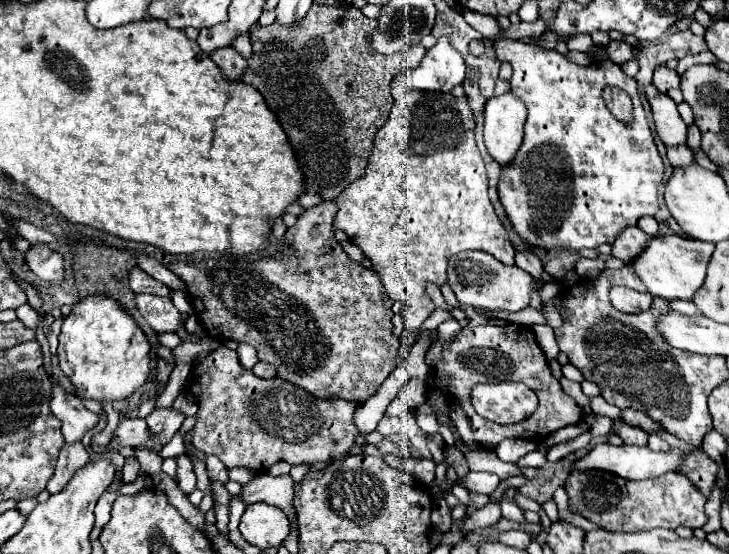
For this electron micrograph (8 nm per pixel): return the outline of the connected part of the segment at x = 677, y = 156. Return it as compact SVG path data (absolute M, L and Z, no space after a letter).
M679 144L679 146L673 146L673 148L667 146L667 158L669 158L671 166L689 166L689 164L695 162L693 152L685 144Z

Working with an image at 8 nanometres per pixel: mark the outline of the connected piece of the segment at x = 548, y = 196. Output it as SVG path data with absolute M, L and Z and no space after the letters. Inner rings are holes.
M493 40L493 48L495 48L495 54L497 54L497 60L499 62L509 62L511 68L513 68L513 78L511 78L511 92L523 100L525 108L527 108L527 122L525 122L525 138L523 138L523 144L513 160L511 166L503 168L503 174L501 174L501 180L499 180L499 198L507 210L507 216L515 228L515 232L529 244L529 246L535 246L535 248L551 248L555 244L563 246L563 248L569 248L569 250L577 250L577 248L597 248L601 244L611 244L615 240L615 236L623 230L623 228L629 228L629 226L637 226L637 220L641 216L655 216L655 212L659 210L659 202L657 202L657 186L659 182L663 180L663 162L661 162L661 156L657 152L657 146L653 142L653 136L651 136L651 130L649 130L649 124L647 124L647 118L645 118L645 112L643 112L643 106L641 106L641 100L639 100L639 94L637 94L637 82L629 76L625 76L621 72L621 68L617 64L613 64L611 60L605 60L601 64L587 64L587 66L579 66L579 64L573 64L569 62L565 56L557 54L555 50L541 50L537 46L531 46L527 42L521 42L521 40ZM605 86L617 86L621 90L625 90L631 100L633 100L633 120L629 124L625 122L619 122L605 106L603 98L601 98L601 92Z

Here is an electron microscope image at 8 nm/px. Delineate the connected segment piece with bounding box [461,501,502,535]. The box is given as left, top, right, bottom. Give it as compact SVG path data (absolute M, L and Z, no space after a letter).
M489 501L483 508L476 510L465 520L461 530L467 535L471 531L495 524L501 516L500 502Z

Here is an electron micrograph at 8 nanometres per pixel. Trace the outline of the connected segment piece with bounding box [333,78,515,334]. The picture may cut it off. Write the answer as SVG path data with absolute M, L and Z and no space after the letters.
M397 78L393 82L393 96L393 110L373 138L373 150L365 174L351 182L335 200L339 204L339 212L333 226L343 230L371 260L389 298L403 304L405 332L413 334L435 310L425 286L429 282L437 286L447 282L447 260L451 256L463 250L485 250L499 262L511 266L515 250L487 196L487 172L475 144L475 120L463 86L453 88L453 92L447 94L431 94L411 90L401 82L401 78Z

